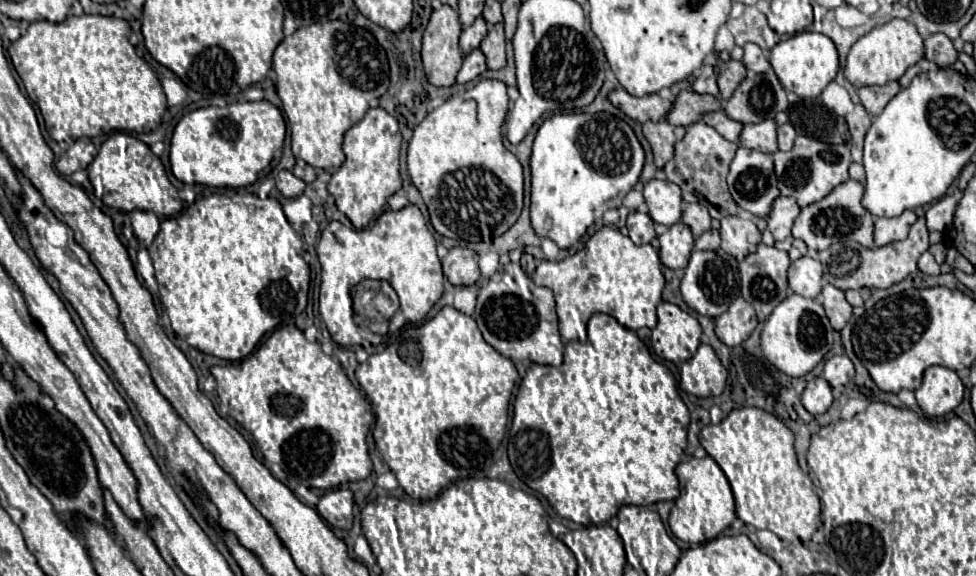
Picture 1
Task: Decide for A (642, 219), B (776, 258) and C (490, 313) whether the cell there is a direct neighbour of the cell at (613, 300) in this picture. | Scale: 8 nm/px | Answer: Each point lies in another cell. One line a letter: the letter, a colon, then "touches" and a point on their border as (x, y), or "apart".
A: touches (634, 242)
B: apart
C: touches (555, 305)

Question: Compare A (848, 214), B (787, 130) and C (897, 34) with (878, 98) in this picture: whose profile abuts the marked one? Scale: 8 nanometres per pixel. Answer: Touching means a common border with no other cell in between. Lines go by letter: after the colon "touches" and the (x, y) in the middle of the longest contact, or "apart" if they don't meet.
A: apart
B: apart
C: touches (877, 85)

